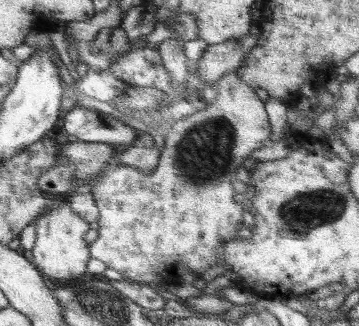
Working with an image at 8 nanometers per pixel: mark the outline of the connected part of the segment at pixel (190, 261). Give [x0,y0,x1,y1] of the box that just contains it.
[89,73,270,284]

